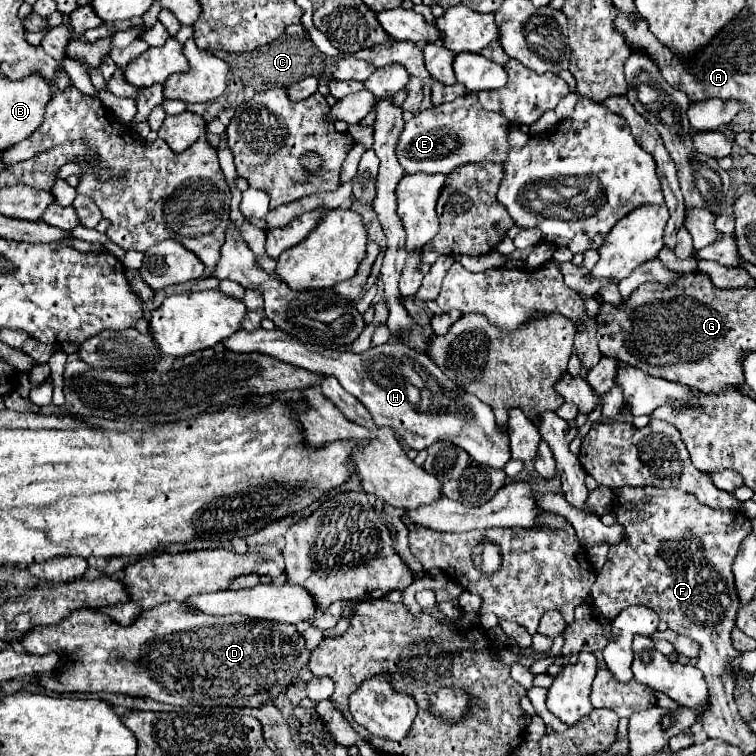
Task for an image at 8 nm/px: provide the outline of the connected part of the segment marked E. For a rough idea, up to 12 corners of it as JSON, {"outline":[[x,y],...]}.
{"outline":[[475,94],[417,112],[405,174],[505,162],[507,120]]}

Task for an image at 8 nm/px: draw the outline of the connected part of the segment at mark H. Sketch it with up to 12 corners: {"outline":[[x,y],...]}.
{"outline":[[279,328],[223,344],[335,376],[417,452],[439,440],[503,470],[493,410],[401,342],[353,354]]}

